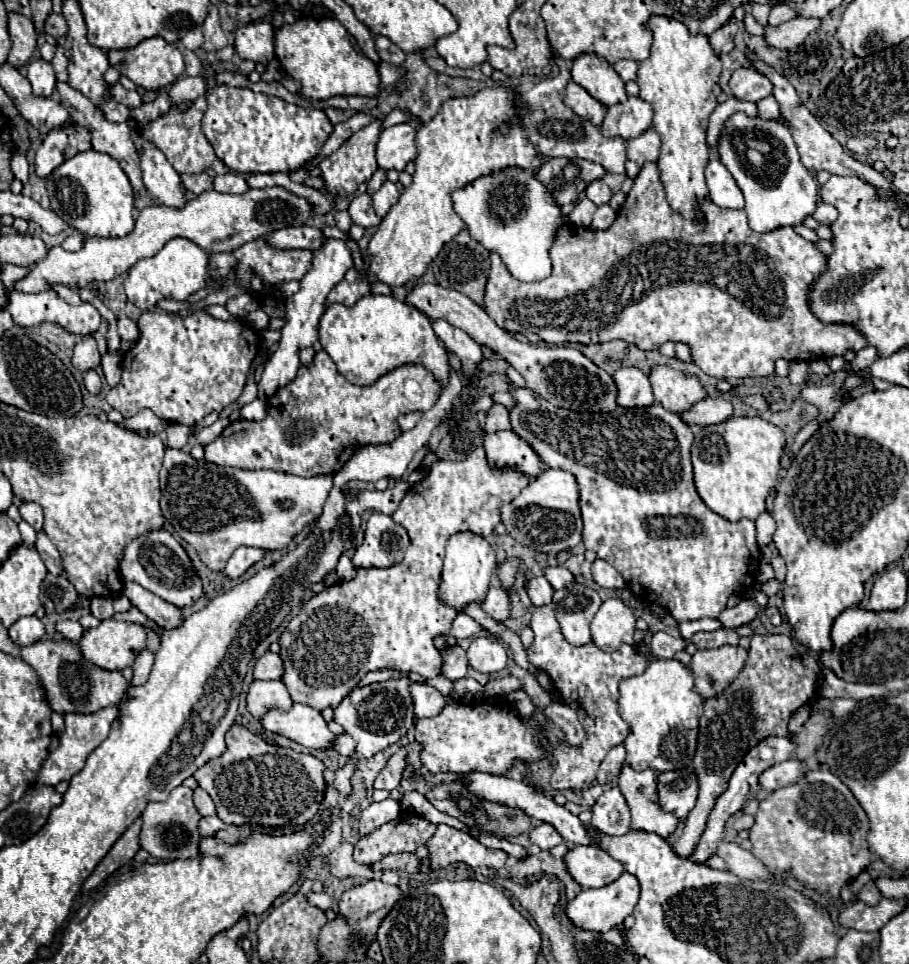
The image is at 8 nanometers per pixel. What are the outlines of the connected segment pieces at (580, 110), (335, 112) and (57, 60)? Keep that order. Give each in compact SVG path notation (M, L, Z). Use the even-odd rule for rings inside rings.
M568 82L564 100L568 102L568 106L572 106L572 110L576 110L576 114L580 118L588 118L596 126L602 124L602 120L606 116L606 106L602 102L598 102L594 96L590 96L580 84Z
M328 108L328 110L324 110L326 112L326 116L334 122L334 124L338 124L338 122L346 122L350 116L354 116L354 112L352 110L338 110L338 108Z
M62 44L56 46L56 54L54 54L54 58L52 58L52 66L54 66L56 78L58 78L60 82L68 82L68 72L66 72L68 58L64 56L64 46L62 46Z

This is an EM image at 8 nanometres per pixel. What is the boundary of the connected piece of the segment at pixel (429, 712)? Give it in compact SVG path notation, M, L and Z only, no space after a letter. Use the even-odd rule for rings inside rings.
M410 684L410 696L414 702L416 718L432 718L446 704L446 698L430 684Z

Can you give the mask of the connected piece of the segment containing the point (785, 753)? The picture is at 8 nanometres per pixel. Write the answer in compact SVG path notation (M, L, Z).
M786 736L786 738L766 738L764 742L760 742L758 746L754 746L746 756L744 760L738 764L738 768L734 770L730 782L728 782L728 788L724 790L724 794L720 794L720 798L716 800L716 806L714 810L710 812L708 816L708 822L706 822L706 830L704 834L700 836L700 842L694 850L694 854L688 858L690 862L694 864L706 864L708 858L716 856L716 850L720 846L720 842L724 840L724 832L726 832L726 822L738 812L738 810L744 810L744 806L758 794L758 774L762 774L766 768L778 764L778 762L784 762L784 760L790 760L794 756L794 744L792 740Z

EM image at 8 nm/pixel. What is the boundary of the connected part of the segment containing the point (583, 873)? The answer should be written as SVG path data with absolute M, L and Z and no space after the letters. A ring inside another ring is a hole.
M590 844L590 846L576 846L566 854L566 866L572 878L582 888L602 888L612 884L620 878L622 872L626 872L624 864L614 860L608 852L602 848Z

